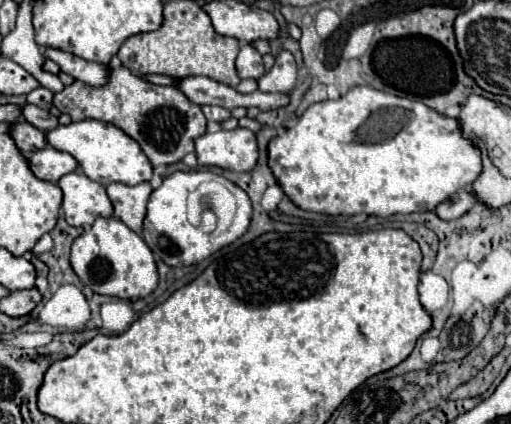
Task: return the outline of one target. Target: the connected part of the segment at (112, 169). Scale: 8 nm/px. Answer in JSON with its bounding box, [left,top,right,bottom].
[45,119,153,185]

